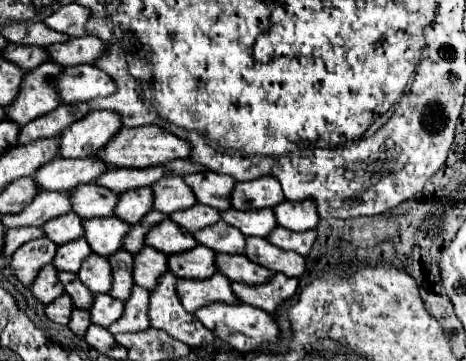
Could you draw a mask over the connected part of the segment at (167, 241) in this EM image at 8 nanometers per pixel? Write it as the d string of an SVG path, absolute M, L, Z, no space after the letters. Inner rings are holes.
M168 219L168 221L162 221L158 225L158 229L152 229L152 233L148 235L148 245L166 255L174 255L174 253L194 249L198 245L198 241L194 239L192 233L184 231L180 225L176 225L172 219Z

